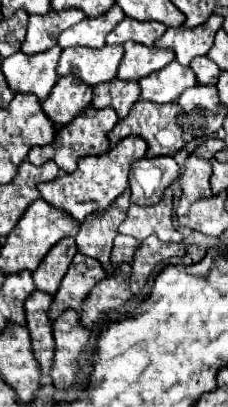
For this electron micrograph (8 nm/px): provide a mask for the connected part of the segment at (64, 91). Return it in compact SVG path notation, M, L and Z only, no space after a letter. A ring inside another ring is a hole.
M60 77L50 95L42 101L44 113L56 127L62 127L92 103L92 91L94 89L84 85L78 77Z

